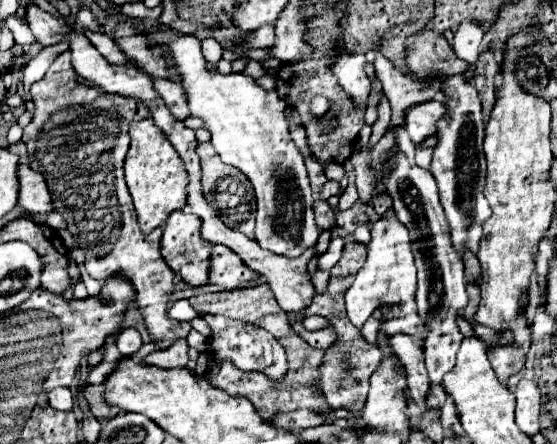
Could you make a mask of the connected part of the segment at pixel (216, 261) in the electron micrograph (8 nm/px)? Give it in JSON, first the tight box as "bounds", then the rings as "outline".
{"bounds":[209,244,259,290],"outline":[[[215,244],[209,258],[209,282],[219,284],[223,290],[233,290],[239,284],[255,280],[259,274],[253,272],[231,248]]]}

